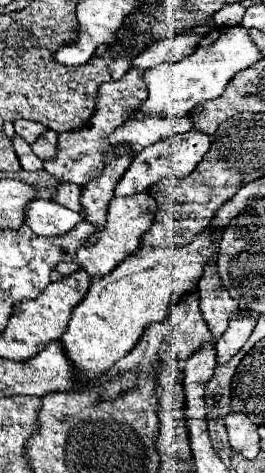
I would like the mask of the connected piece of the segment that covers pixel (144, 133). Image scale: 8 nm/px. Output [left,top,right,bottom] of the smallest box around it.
[109,117,193,147]

